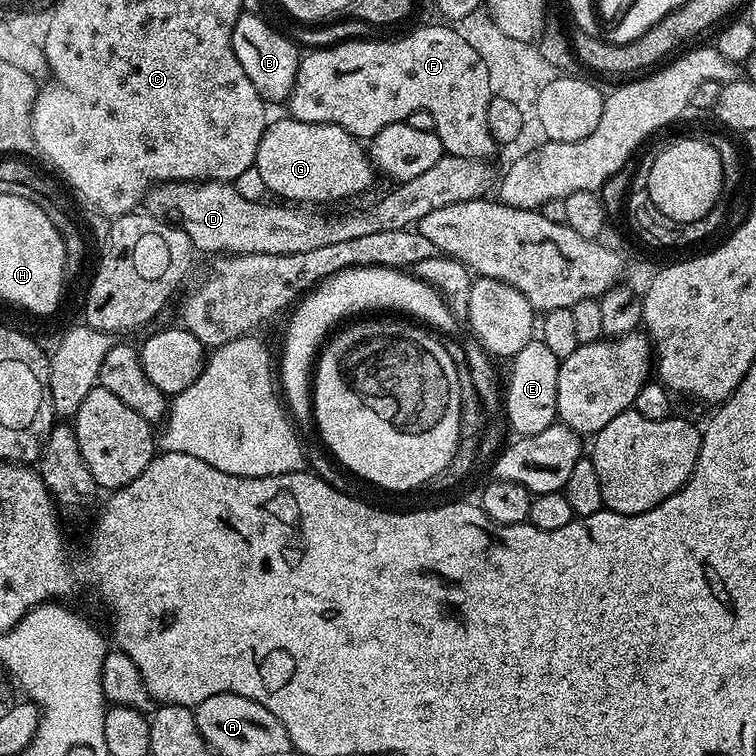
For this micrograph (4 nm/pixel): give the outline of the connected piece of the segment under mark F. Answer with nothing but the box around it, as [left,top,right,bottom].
[286,23,498,160]

